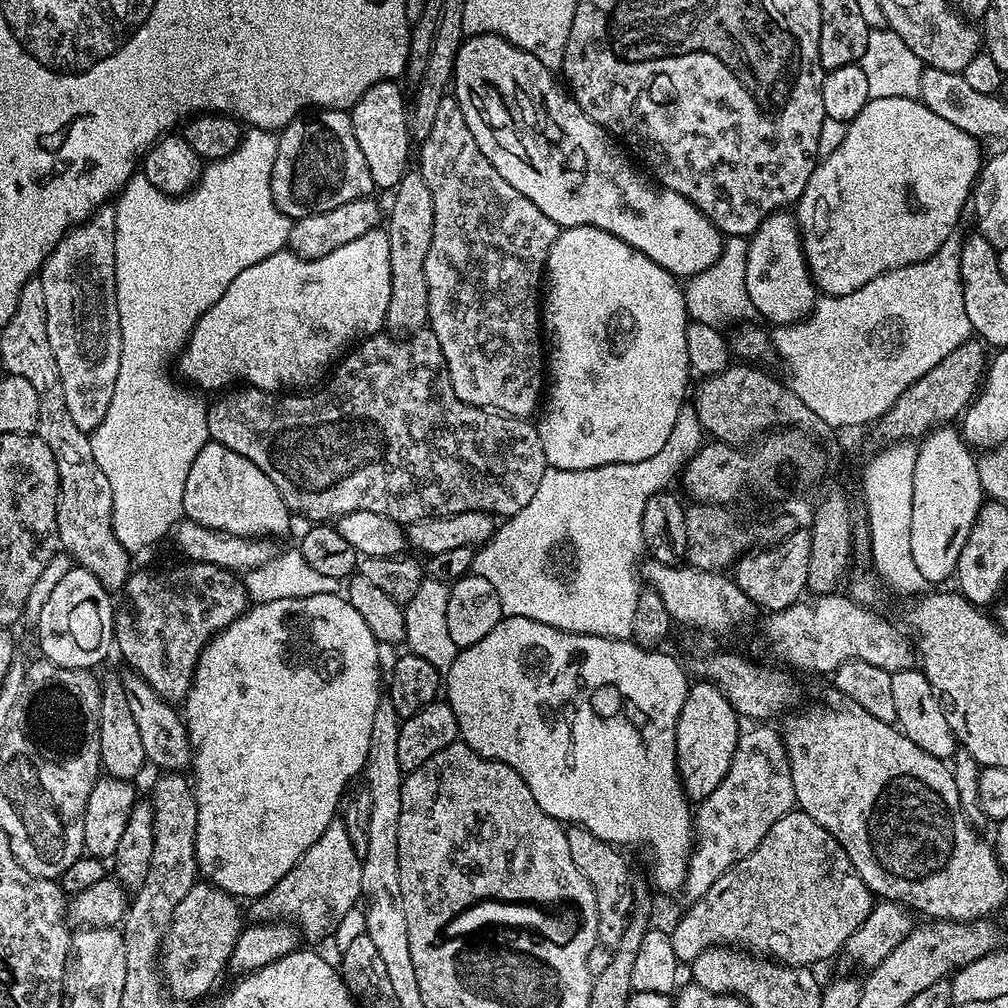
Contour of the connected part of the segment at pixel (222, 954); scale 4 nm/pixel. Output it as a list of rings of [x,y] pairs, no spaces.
[[[207,882],[190,886],[186,898],[178,902],[158,957],[165,989],[173,1001],[200,1000],[215,986],[216,979],[225,975],[242,927],[240,908],[236,904],[239,904],[237,897]]]

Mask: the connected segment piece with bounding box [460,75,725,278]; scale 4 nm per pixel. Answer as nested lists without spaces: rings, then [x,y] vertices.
[[[555,75],[528,76],[528,88],[532,88],[532,92],[464,94],[464,101],[460,104],[460,109],[468,119],[470,134],[474,134],[474,142],[478,142],[478,150],[482,150],[482,154],[486,154],[486,158],[490,158],[490,166],[494,166],[494,170],[498,170],[498,174],[502,174],[502,178],[506,178],[506,182],[510,182],[510,186],[514,186],[514,190],[518,190],[518,194],[530,198],[530,202],[534,202],[534,206],[538,206],[538,210],[542,210],[542,214],[546,214],[546,218],[553,220],[561,229],[582,226],[583,224],[598,226],[598,230],[606,230],[610,234],[622,238],[622,242],[634,246],[634,250],[646,254],[646,258],[658,262],[658,266],[662,266],[669,274],[677,278],[694,277],[711,266],[724,250],[725,237],[689,200],[682,198],[682,194],[678,194],[669,188],[657,186],[647,175],[644,177],[642,173],[636,172],[635,166],[624,157],[625,149],[613,139],[605,128],[594,123],[578,106],[578,102],[572,99],[571,95],[566,94],[566,92],[552,92],[552,83],[556,79]]]

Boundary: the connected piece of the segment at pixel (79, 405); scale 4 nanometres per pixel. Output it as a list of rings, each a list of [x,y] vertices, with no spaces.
[[[115,207],[97,208],[83,224],[77,224],[57,242],[55,250],[45,258],[38,273],[42,294],[46,294],[46,338],[50,342],[50,350],[54,350],[54,362],[62,382],[62,398],[66,398],[66,410],[70,410],[74,426],[89,434],[102,426],[102,418],[106,418],[106,410],[110,410],[114,382],[118,382],[118,362],[122,358],[114,262],[115,229]]]

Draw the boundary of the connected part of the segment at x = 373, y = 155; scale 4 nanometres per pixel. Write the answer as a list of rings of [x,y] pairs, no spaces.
[[[396,80],[378,82],[370,86],[370,90],[366,90],[366,94],[362,94],[362,98],[358,98],[358,102],[350,109],[354,138],[358,138],[358,146],[362,149],[362,155],[366,157],[370,178],[377,189],[395,190],[410,168],[408,164],[410,108],[407,103],[404,105],[404,92],[398,85]]]

